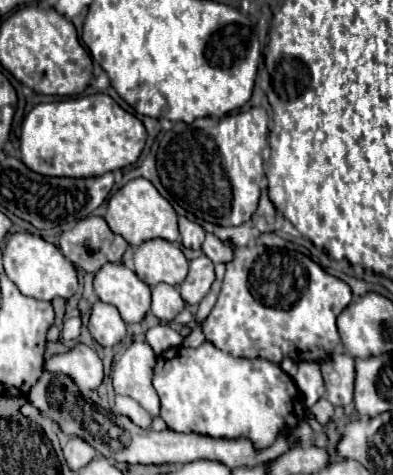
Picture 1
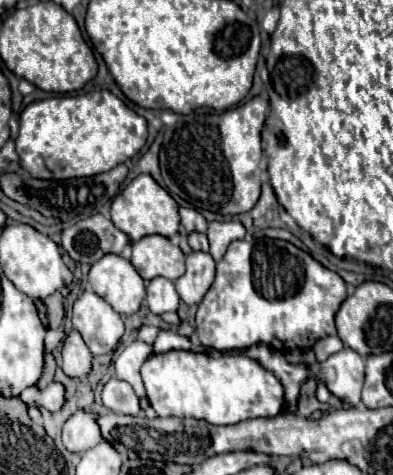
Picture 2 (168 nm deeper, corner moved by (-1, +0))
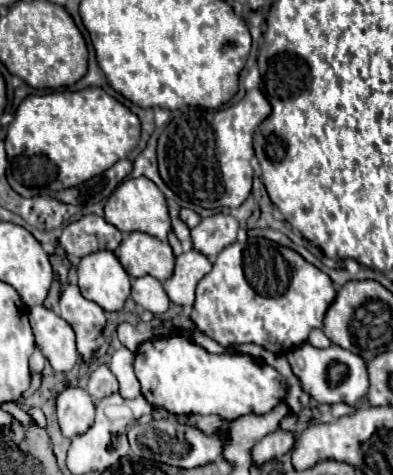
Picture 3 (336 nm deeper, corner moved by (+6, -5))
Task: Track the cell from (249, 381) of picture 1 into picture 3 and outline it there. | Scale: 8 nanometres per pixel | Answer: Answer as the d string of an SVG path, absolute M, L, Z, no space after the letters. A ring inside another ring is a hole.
M172 332L168 336L156 336L142 342L134 360L136 376L142 384L142 394L152 406L162 406L176 414L218 414L226 420L234 420L244 414L266 414L286 398L288 382L268 364L258 364L250 354L210 354L192 338Z

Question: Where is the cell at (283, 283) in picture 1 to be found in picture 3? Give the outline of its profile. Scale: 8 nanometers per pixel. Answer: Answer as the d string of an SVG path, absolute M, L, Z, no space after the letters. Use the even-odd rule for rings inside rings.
M266 238L226 246L212 270L198 282L196 304L190 312L196 326L218 344L254 342L274 354L286 354L308 340L312 328L322 328L324 314L336 290L332 280L298 252Z

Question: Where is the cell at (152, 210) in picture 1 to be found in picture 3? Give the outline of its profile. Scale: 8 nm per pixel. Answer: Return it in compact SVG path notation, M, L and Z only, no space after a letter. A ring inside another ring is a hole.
M140 176L140 178L126 178L108 198L106 206L104 206L104 218L114 224L120 232L132 232L132 230L140 230L146 232L150 236L156 236L160 240L166 240L166 234L170 232L170 216L168 216L168 208L166 208L166 200L164 194L160 192L160 188Z

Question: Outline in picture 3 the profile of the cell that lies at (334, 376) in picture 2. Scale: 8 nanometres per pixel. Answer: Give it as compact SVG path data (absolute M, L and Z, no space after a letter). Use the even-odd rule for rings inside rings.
M302 344L286 354L294 376L300 380L302 390L314 398L320 404L336 404L336 402L346 402L346 404L356 404L362 400L368 392L368 370L364 358L358 354L352 354L336 344L328 348L314 348L312 344Z

